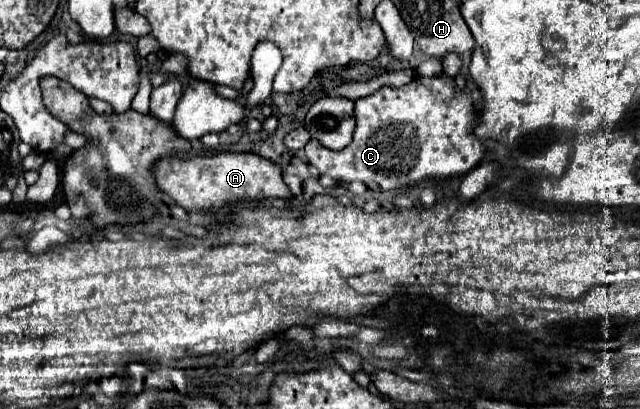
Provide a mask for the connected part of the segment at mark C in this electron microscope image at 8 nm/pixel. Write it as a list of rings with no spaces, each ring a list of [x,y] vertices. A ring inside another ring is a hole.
[[[441,73],[437,77],[417,77],[409,85],[399,88],[383,87],[379,91],[355,101],[355,117],[357,117],[357,129],[353,135],[353,141],[343,151],[333,151],[323,147],[321,143],[311,139],[303,153],[305,159],[319,169],[321,175],[329,175],[333,181],[339,183],[377,183],[383,191],[395,191],[403,185],[421,181],[425,177],[441,179],[451,175],[461,175],[471,171],[475,165],[481,163],[485,157],[485,145],[475,137],[473,129],[481,123],[481,117],[475,109],[475,101],[471,97],[471,91],[463,89],[457,91],[453,77]]]

